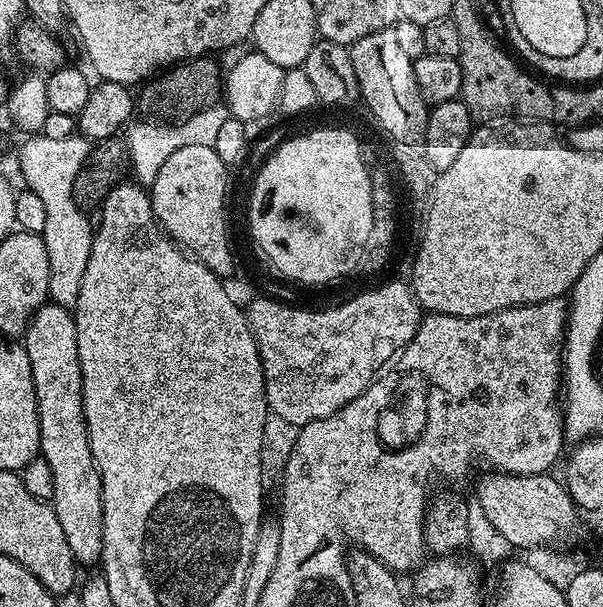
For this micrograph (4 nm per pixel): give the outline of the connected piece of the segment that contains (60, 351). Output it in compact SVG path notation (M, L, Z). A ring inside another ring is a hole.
M46 302L36 311L27 330L24 331L22 343L30 358L30 370L34 374L34 390L38 402L38 426L40 427L40 455L46 458L50 471L54 473L54 494L51 506L58 514L58 522L70 542L77 565L100 564L102 554L102 534L104 533L104 503L102 502L102 478L90 450L88 427L82 406L82 370L78 362L78 330L75 315L69 309Z

